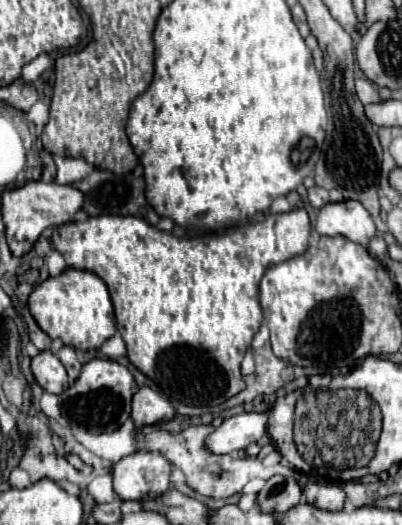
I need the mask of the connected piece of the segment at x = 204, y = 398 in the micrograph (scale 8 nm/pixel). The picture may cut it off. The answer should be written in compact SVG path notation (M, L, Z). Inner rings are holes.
M294 209L294 211L288 211L288 213L280 213L280 215L268 215L264 221L258 221L258 223L252 223L252 225L228 227L228 229L208 233L208 235L198 235L198 237L176 237L172 233L166 233L166 231L160 231L160 229L152 227L144 219L132 217L132 215L98 215L98 217L90 217L86 221L76 221L76 223L66 223L66 225L54 227L52 245L58 253L62 253L68 267L92 271L108 285L116 321L120 317L120 323L116 327L118 327L120 335L122 335L122 339L128 347L128 359L142 373L146 373L172 401L180 401L180 403L186 403L186 405L220 405L220 403L224 403L224 399L228 401L230 397L234 397L236 393L240 393L244 389L244 379L240 375L240 361L242 361L246 349L250 347L250 341L252 341L254 333L260 329L260 323L262 323L262 309L260 309L260 301L258 301L258 285L260 285L260 279L262 279L264 271L274 263L282 263L286 259L292 259L292 257L304 253L306 247L308 247L308 237L310 237L310 219L308 219L306 209Z

